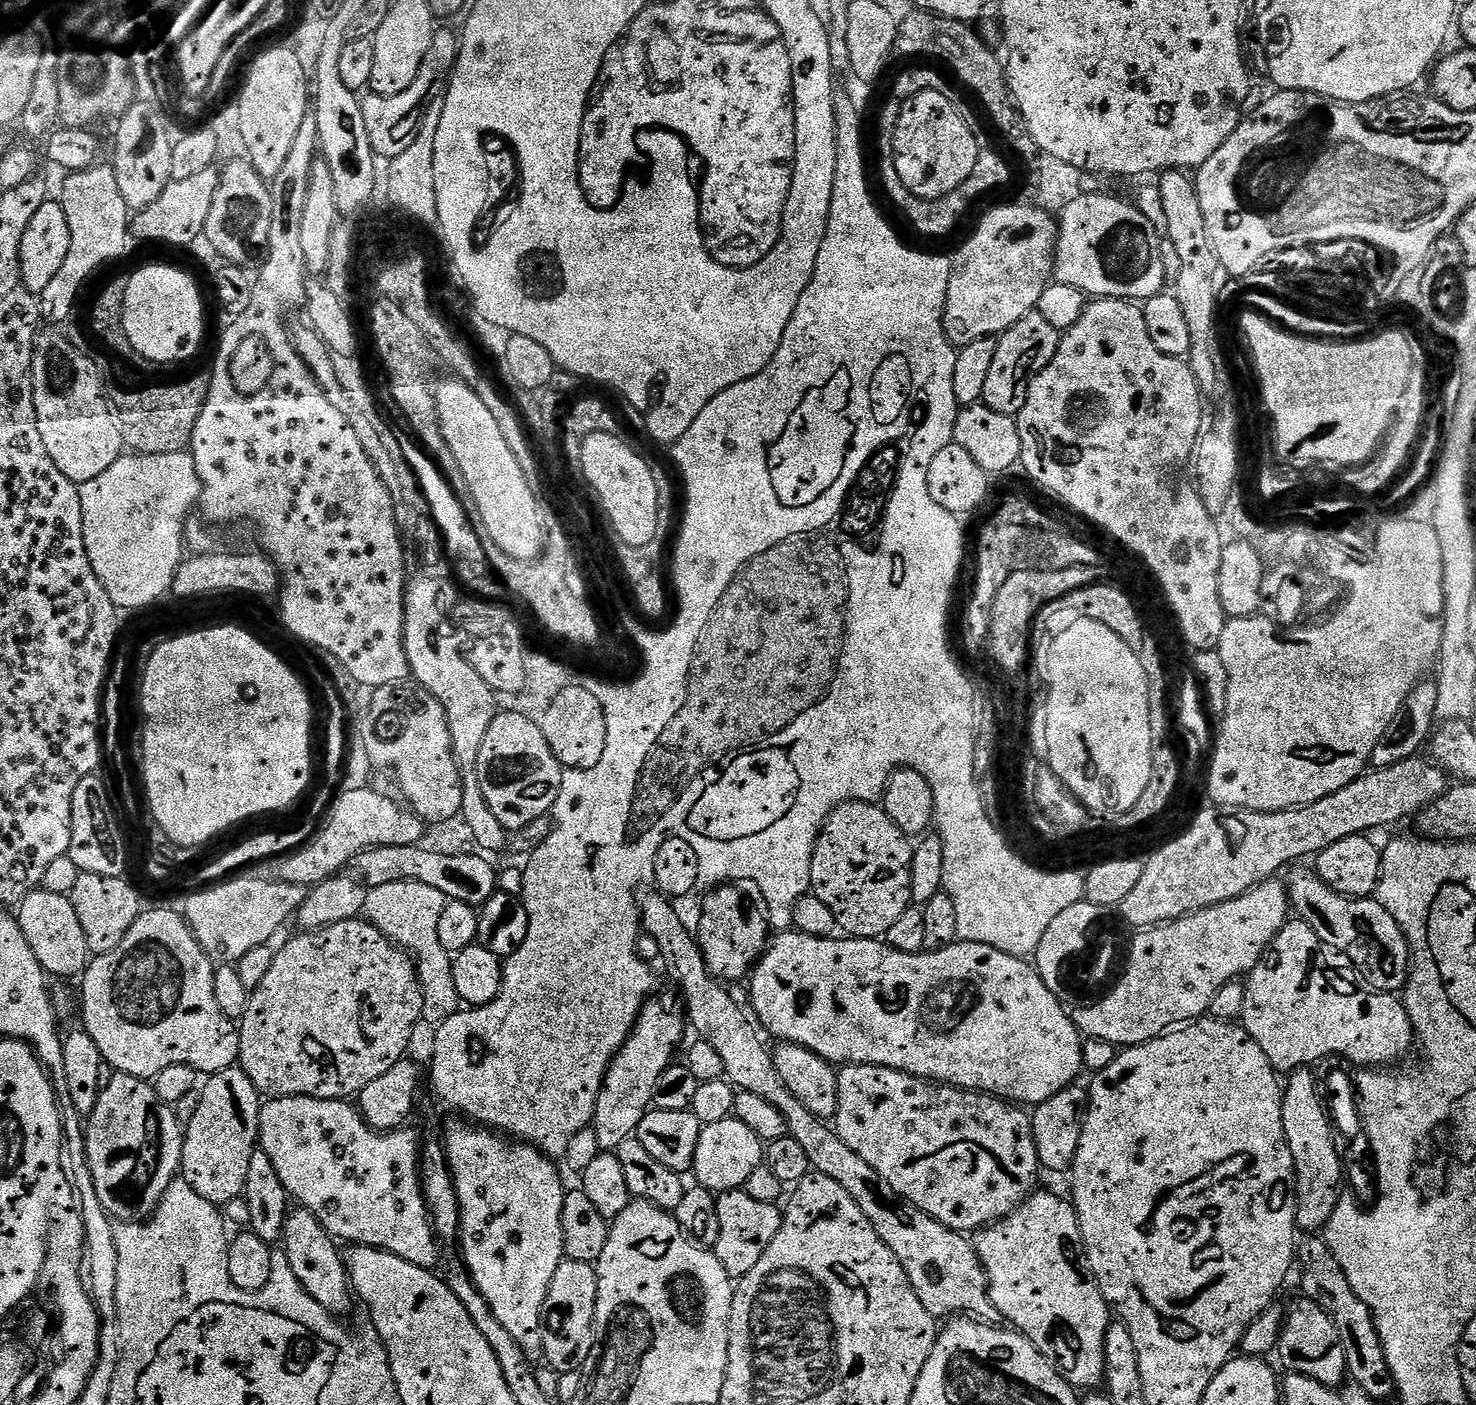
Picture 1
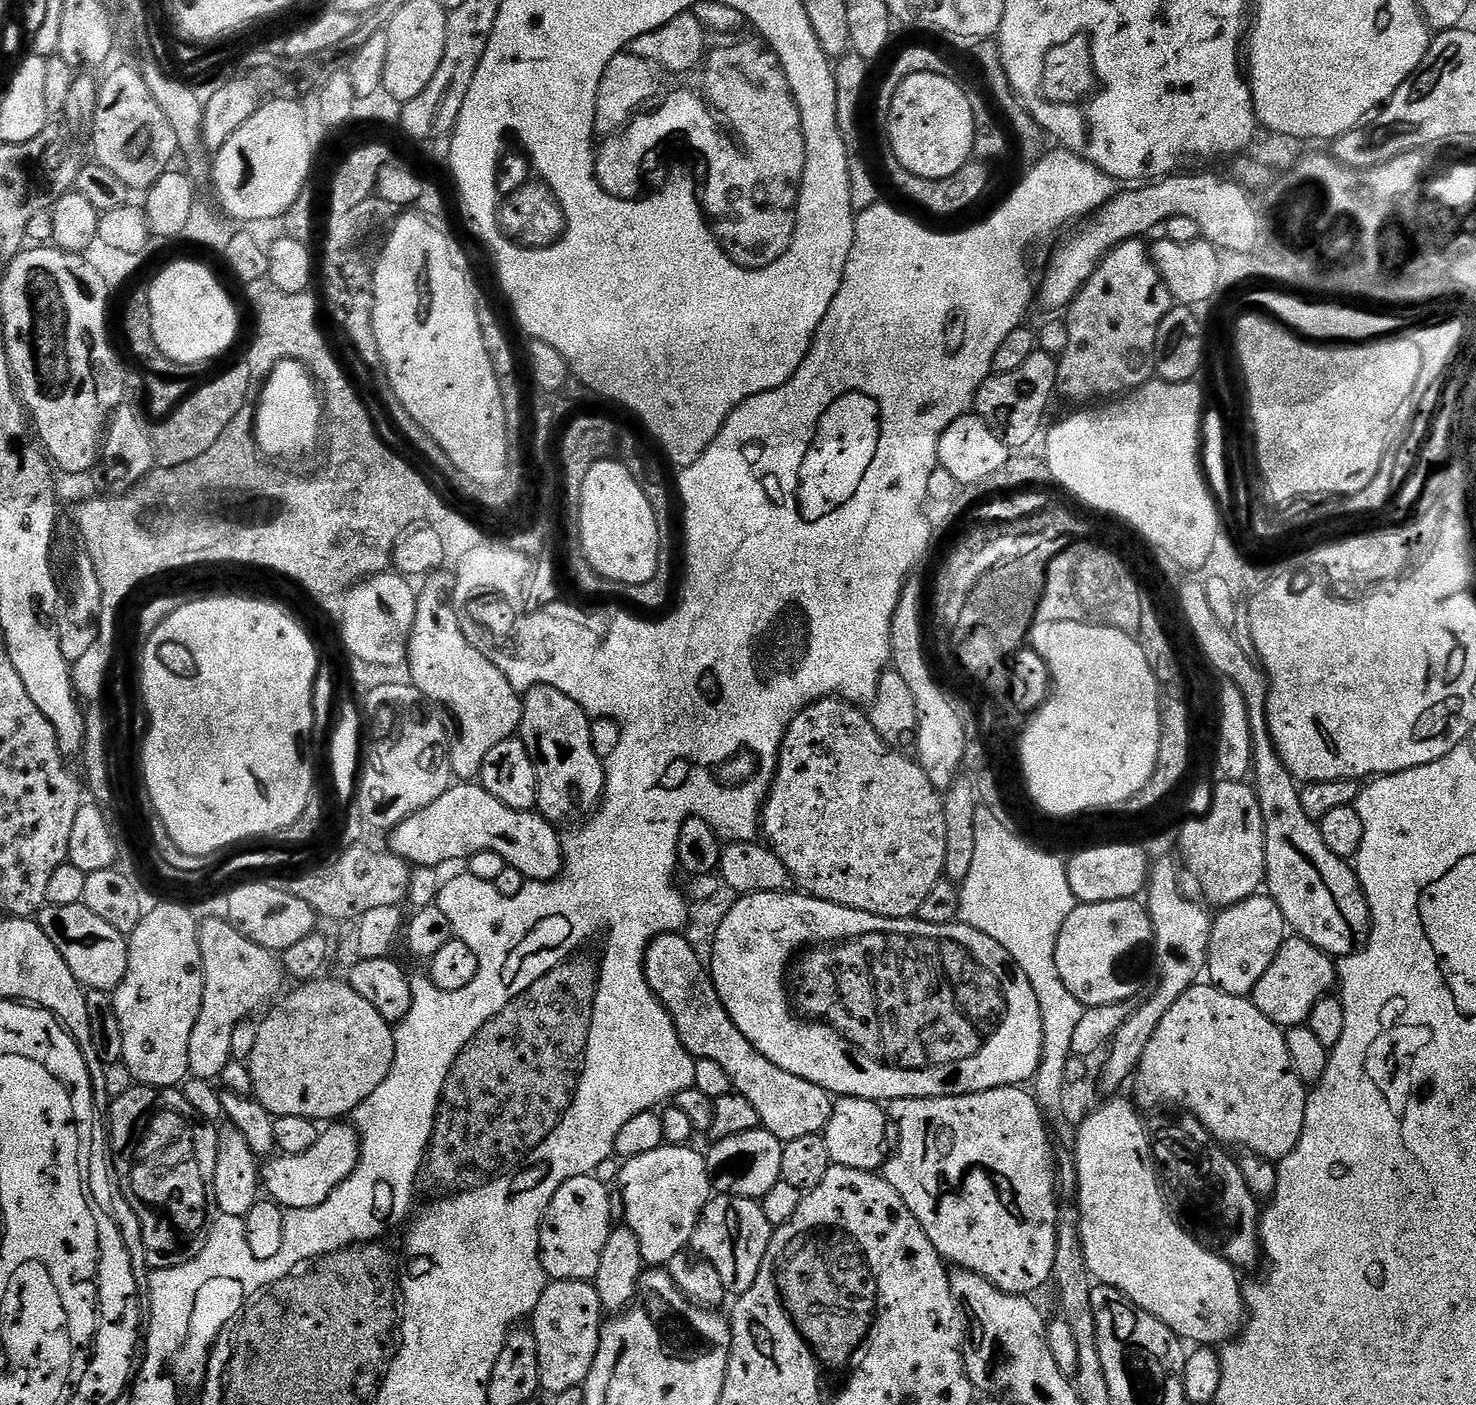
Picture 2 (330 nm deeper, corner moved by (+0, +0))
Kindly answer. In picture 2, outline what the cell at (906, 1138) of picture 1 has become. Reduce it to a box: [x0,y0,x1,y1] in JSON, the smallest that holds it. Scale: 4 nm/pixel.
[882,1086,1060,1296]

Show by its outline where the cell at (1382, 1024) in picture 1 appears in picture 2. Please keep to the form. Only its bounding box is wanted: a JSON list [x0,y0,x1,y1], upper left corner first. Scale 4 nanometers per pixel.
[1250,938,1337,1030]

